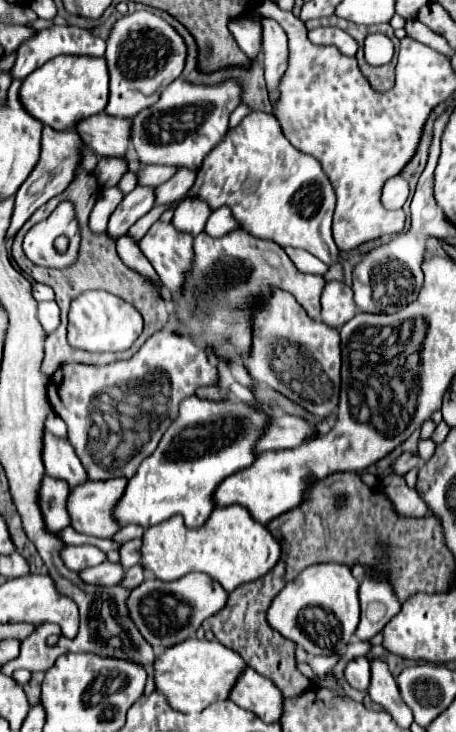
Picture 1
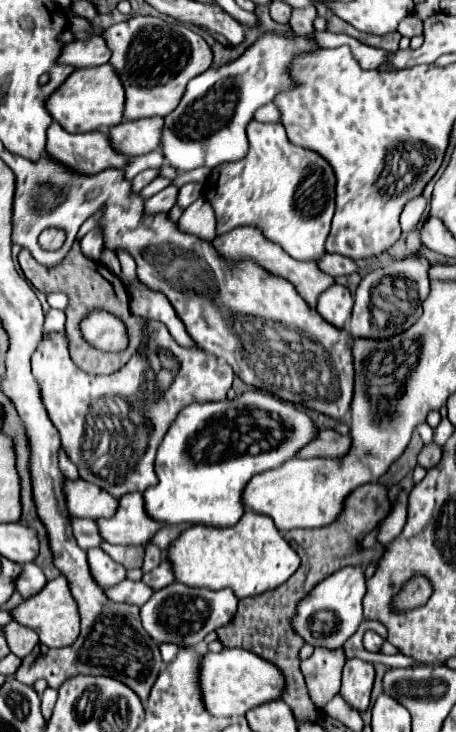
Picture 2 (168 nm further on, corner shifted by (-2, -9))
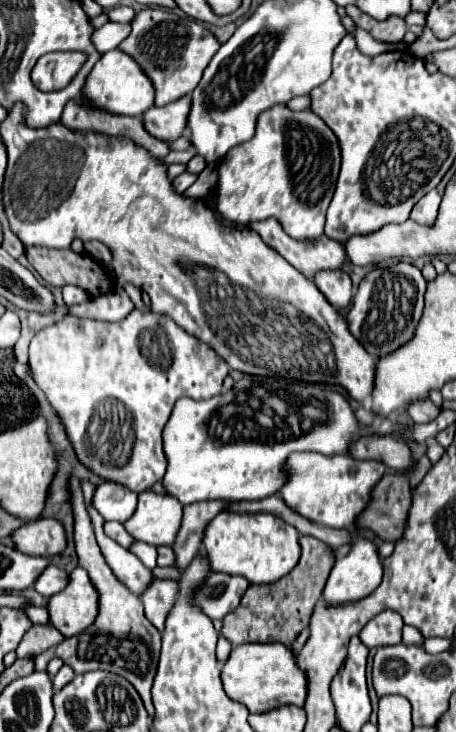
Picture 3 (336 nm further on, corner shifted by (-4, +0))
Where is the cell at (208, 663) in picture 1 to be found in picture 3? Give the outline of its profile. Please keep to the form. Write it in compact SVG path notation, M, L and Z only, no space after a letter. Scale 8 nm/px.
M249 643L249 645L237 645L233 647L229 659L223 663L221 669L221 681L223 681L223 689L225 693L229 693L229 699L243 703L249 713L265 713L271 711L279 705L303 705L305 703L305 695L307 695L307 679L303 675L303 671L297 665L295 655L281 643Z

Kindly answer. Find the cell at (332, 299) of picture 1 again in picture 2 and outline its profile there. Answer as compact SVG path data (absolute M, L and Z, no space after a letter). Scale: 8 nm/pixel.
M341 284L329 286L317 302L317 312L329 320L329 324L343 328L349 318L351 318L351 308L353 308L353 298L349 290Z

